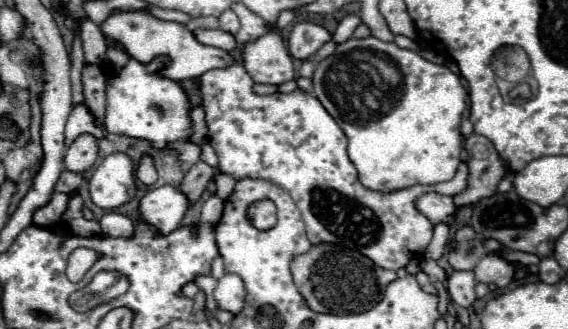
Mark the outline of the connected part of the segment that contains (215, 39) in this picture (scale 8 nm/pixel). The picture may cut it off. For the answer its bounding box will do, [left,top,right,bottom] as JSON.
[194,30,238,52]

